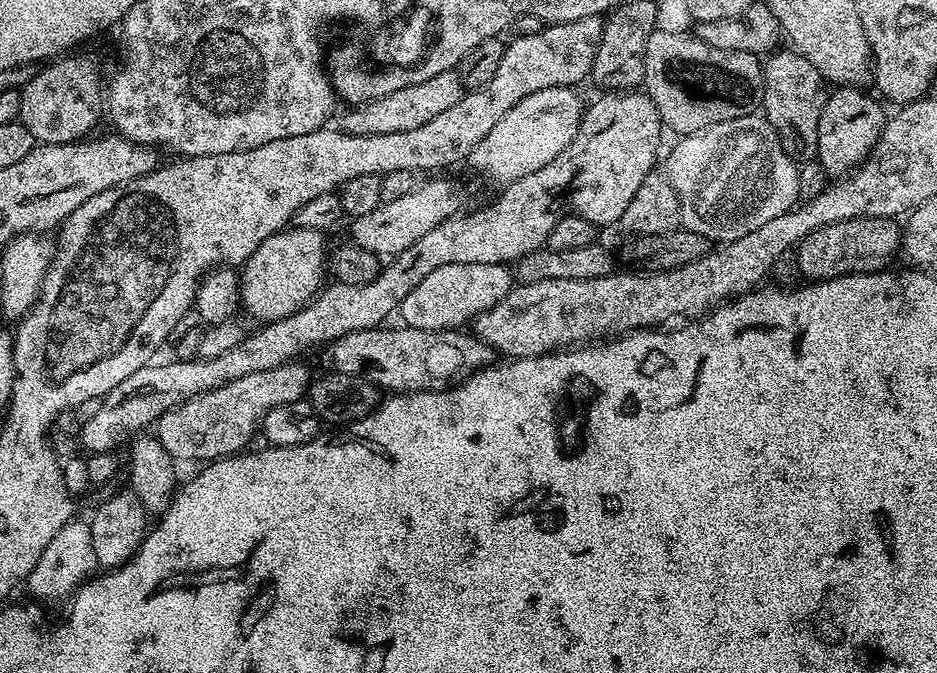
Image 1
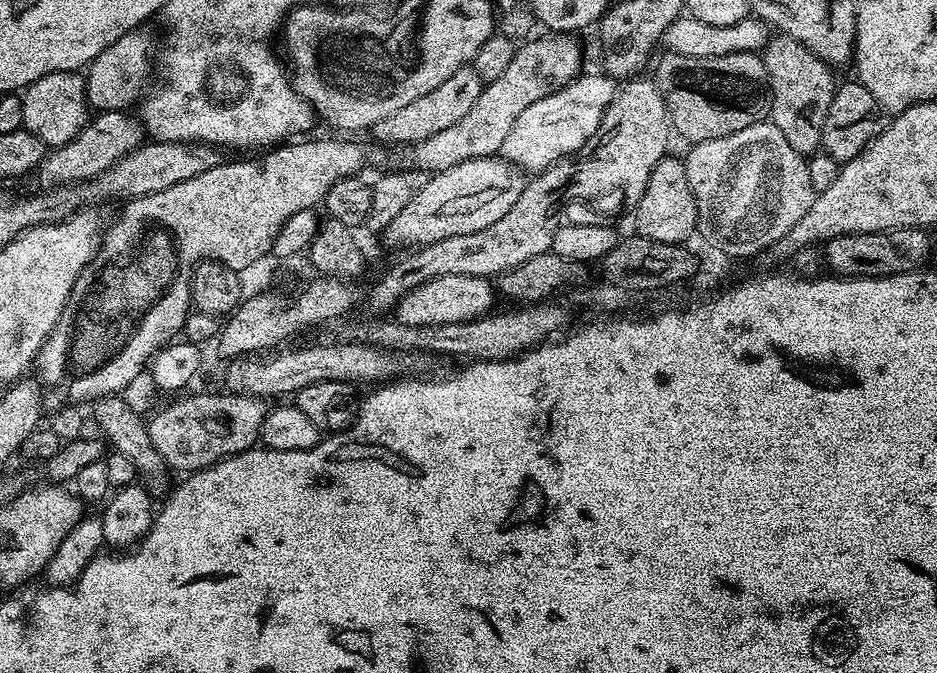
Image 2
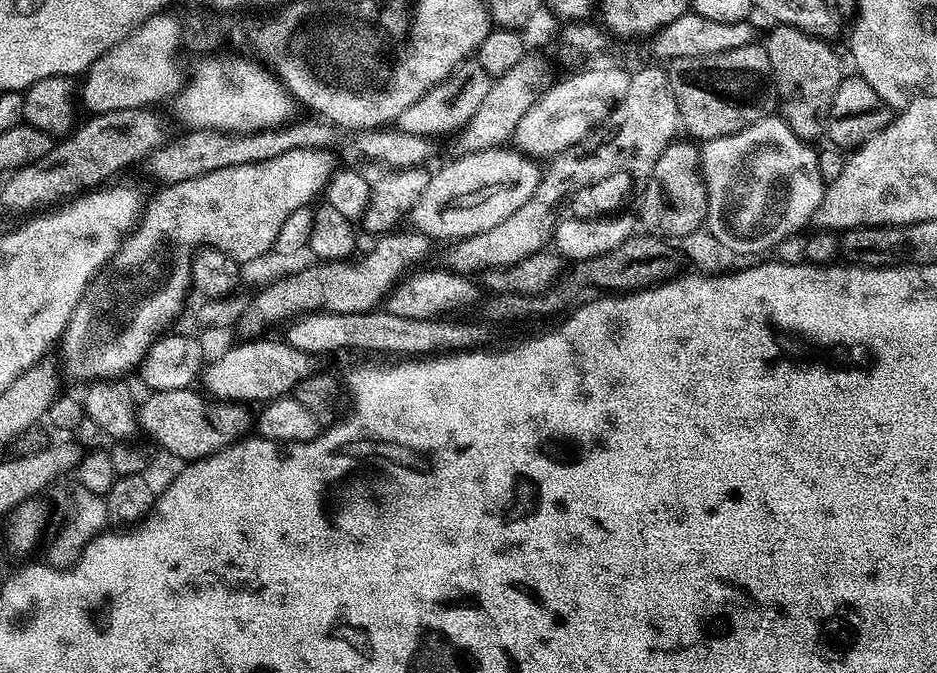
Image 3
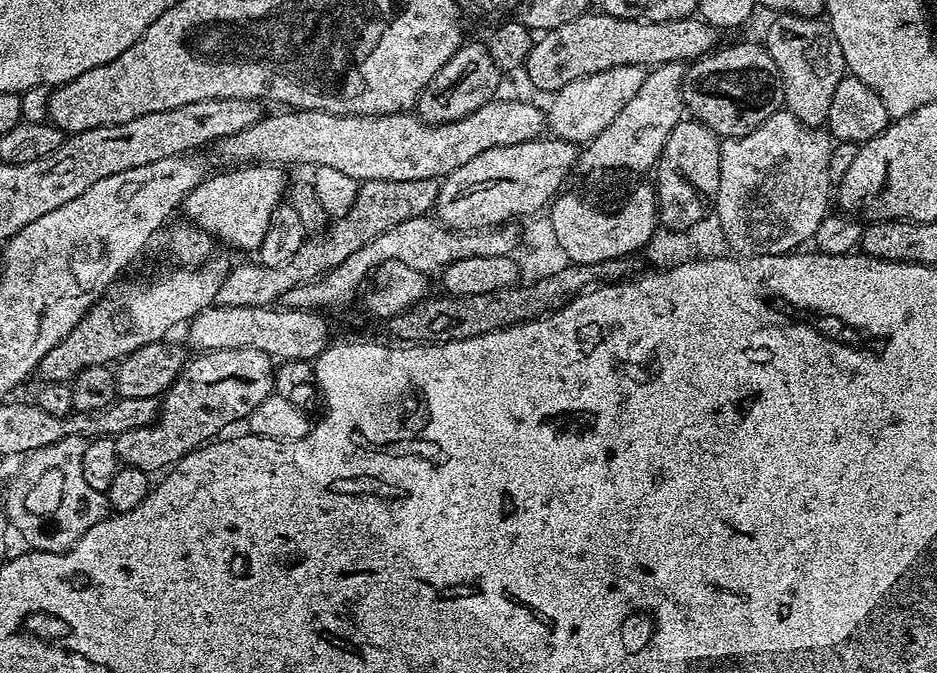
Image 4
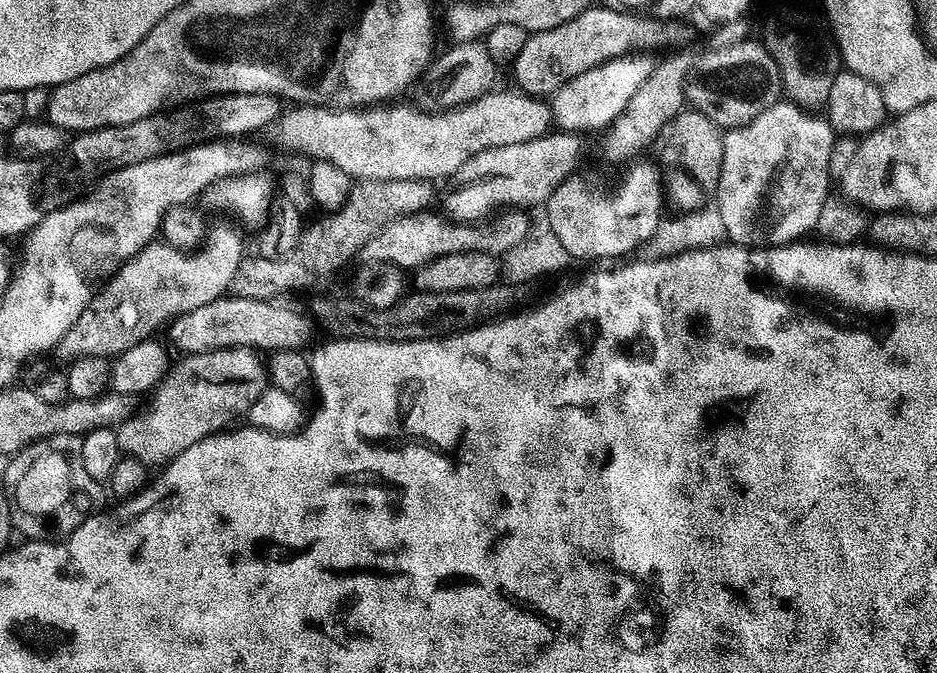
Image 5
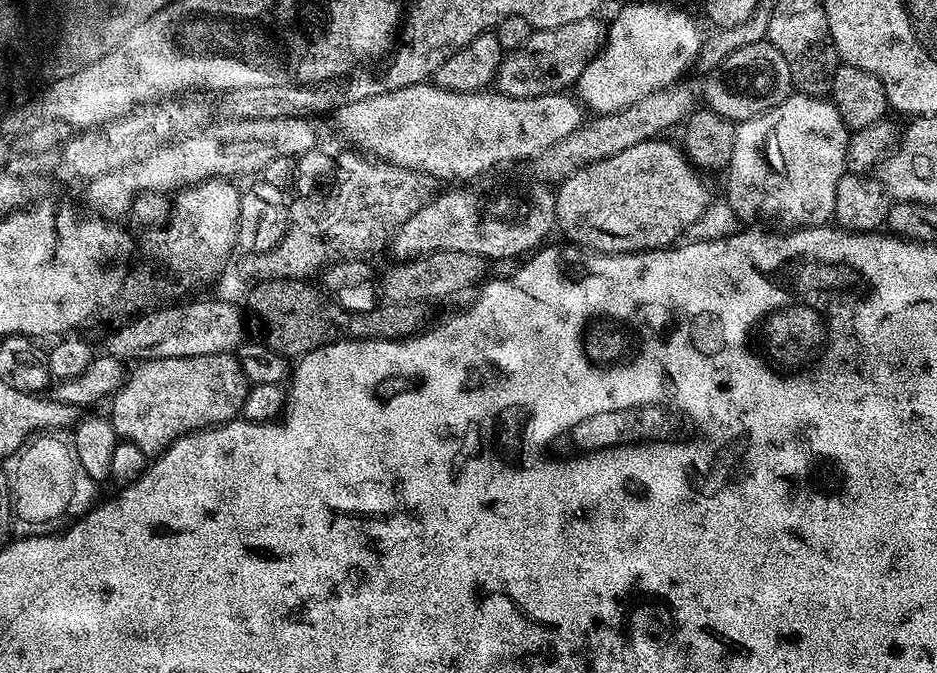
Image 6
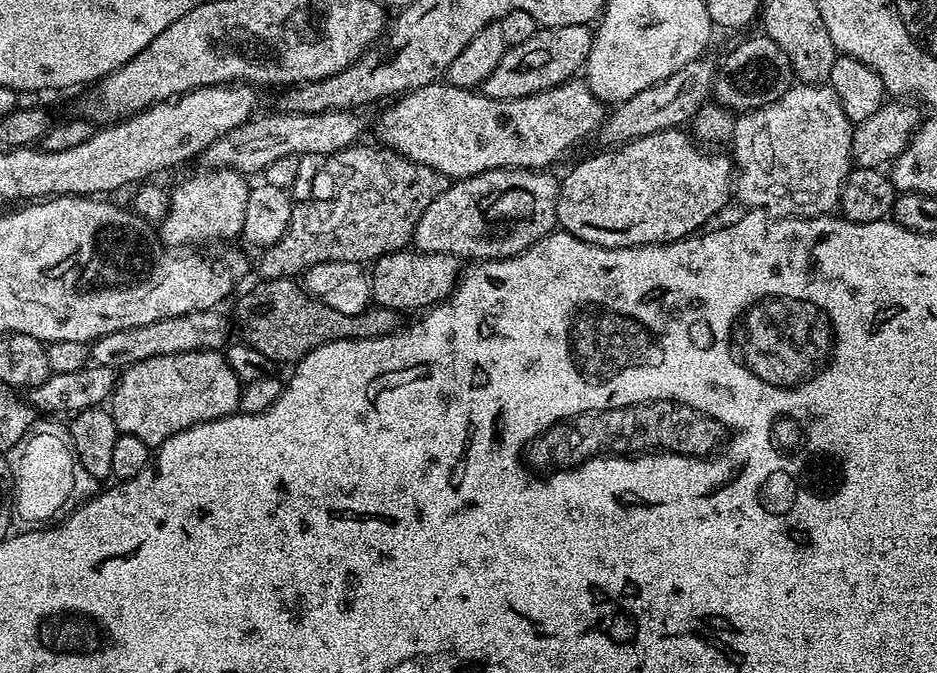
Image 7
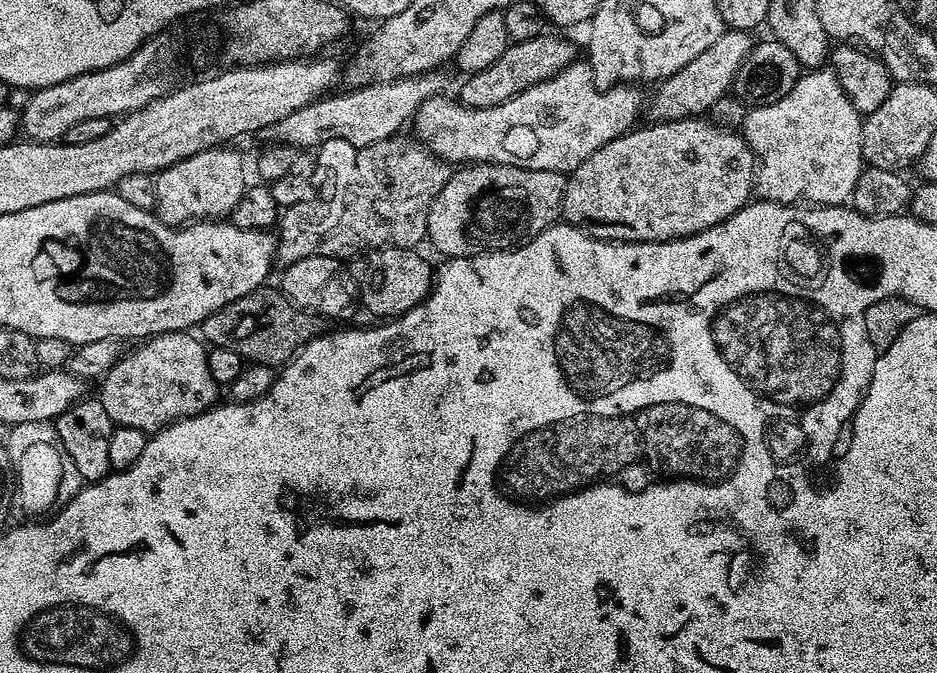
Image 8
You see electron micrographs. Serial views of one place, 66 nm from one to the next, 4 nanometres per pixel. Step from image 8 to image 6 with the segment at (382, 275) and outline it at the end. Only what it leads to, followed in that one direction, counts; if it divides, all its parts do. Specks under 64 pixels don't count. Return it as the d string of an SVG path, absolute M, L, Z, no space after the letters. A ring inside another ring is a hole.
M442 250L431 252L428 256L418 256L415 260L396 262L393 265L393 268L382 276L383 299L393 304L402 302L422 304L433 302L432 300L444 300L447 296L456 296L467 288L475 289L489 275L487 272L490 261L478 254L462 254L462 250Z

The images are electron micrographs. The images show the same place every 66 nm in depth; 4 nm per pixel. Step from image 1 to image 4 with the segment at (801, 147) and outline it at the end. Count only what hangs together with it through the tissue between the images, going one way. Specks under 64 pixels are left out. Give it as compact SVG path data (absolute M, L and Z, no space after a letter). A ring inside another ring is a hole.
M780 14L764 32L762 46L774 58L774 66L778 66L780 85L784 91L783 107L791 112L794 118L805 128L820 128L827 125L830 114L830 101L834 98L834 90L838 90L838 82L846 75L842 46L838 46L838 38L834 38L831 24L820 18L811 16L790 16Z

